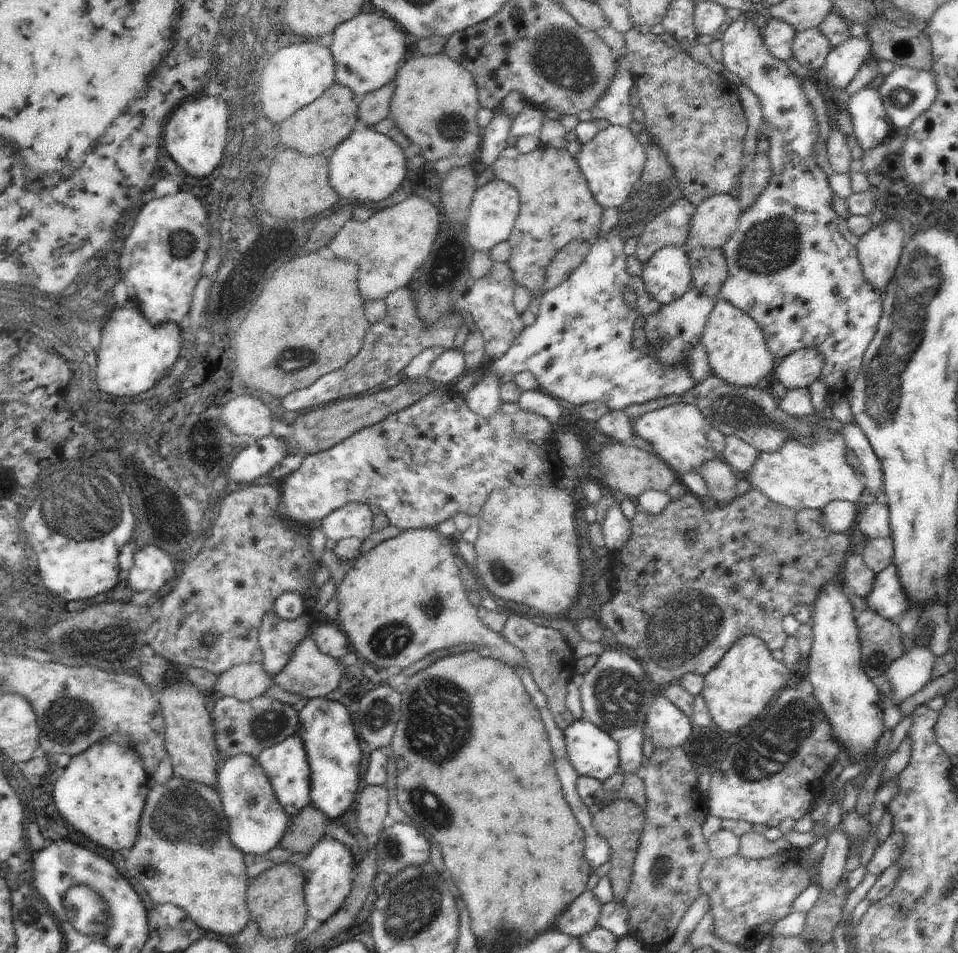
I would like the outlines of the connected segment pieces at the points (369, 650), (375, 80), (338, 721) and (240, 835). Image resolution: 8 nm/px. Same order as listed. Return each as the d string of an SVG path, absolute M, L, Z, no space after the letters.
M436 528L407 529L397 537L382 541L356 559L344 575L336 594L339 602L338 628L346 633L352 650L378 668L408 668L430 652L471 642L489 647L492 657L513 669L528 667L524 653L501 634L488 628L477 615L477 608L468 601L469 591L462 584L455 550L453 539L444 536Z
M360 12L337 26L329 46L336 63L335 82L352 90L359 103L368 93L394 81L408 51L406 37L407 33L396 22L374 12Z
M317 698L309 700L299 712L297 734L303 740L309 764L311 804L332 822L352 806L360 784L362 750L355 723L341 703Z
M244 753L228 759L217 774L215 788L220 795L225 817L228 818L232 844L237 849L246 855L263 855L279 844L286 834L290 816L278 802L257 759Z

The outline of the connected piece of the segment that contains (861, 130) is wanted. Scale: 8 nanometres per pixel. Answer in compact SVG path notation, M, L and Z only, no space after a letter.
M865 87L849 99L848 110L851 112L853 118L853 134L855 134L860 148L862 148L864 152L870 152L870 150L874 150L886 136L891 136L893 133L893 127L887 119L881 94L878 92L878 89Z

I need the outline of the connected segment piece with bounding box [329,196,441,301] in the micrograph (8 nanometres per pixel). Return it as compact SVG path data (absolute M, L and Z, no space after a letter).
M410 196L395 206L374 213L364 222L357 222L353 219L346 222L329 246L332 248L332 252L336 254L336 258L354 261L357 264L358 294L364 300L385 300L392 292L409 286L412 276L426 262L432 250L436 234L439 231L438 214L440 211L441 207L434 205L431 201L428 202L420 196Z

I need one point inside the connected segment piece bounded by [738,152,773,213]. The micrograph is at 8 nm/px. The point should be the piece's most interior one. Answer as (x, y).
(753, 181)

